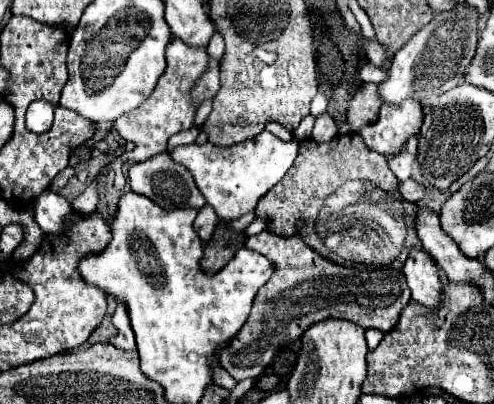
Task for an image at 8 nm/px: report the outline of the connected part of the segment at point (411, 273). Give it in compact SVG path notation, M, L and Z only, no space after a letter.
M411 250L403 274L407 278L411 300L425 308L439 308L443 302L443 284L433 258L423 250Z

